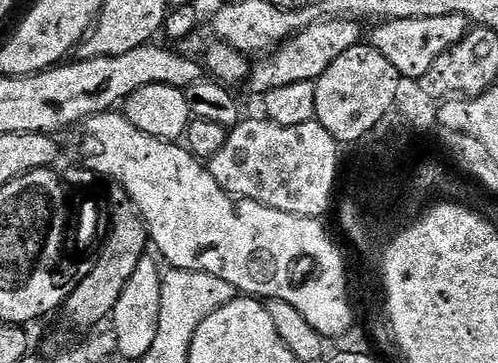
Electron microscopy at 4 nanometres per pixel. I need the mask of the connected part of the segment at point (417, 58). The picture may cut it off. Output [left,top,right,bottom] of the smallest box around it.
[369,16,469,80]

